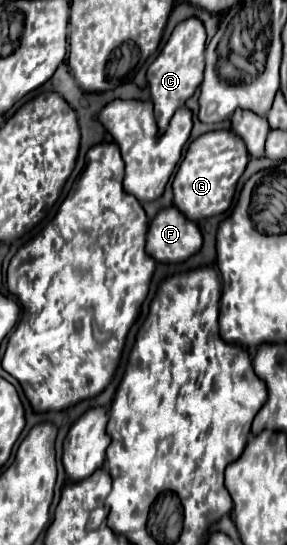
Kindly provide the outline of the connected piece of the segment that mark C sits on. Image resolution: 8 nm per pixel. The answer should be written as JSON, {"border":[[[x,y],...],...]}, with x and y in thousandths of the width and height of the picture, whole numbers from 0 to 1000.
{"border":[[[669,29],[655,37],[634,37],[606,51],[578,84],[564,88],[551,106],[523,117],[509,143],[516,143],[516,158],[523,158],[523,172],[530,172],[530,187],[537,187],[537,217],[551,224],[557,246],[578,239],[606,206],[627,194],[641,194],[641,187],[697,158],[704,132],[711,132],[711,84],[718,84],[711,44]]]}

